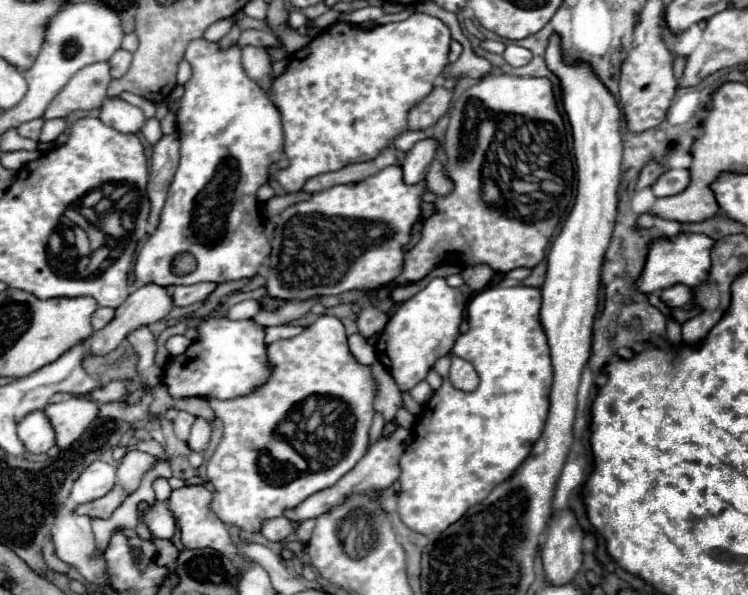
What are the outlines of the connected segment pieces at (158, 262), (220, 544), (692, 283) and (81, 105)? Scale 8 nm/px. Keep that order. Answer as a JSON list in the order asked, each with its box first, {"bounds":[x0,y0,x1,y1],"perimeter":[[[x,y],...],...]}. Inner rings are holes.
[{"bounds":[135,40,287,286],"perimeter":[[[193,40],[189,42],[187,46],[187,52],[185,52],[185,60],[193,66],[193,76],[191,80],[185,84],[185,94],[183,98],[179,100],[177,104],[177,110],[175,110],[175,116],[177,116],[177,134],[179,134],[179,142],[181,142],[181,162],[179,162],[179,168],[175,172],[175,178],[171,182],[171,188],[169,188],[169,194],[167,194],[167,202],[165,202],[165,208],[161,212],[161,224],[159,228],[155,230],[153,236],[149,236],[149,240],[145,242],[145,246],[141,248],[141,252],[137,254],[137,262],[135,262],[135,276],[139,282],[157,282],[161,286],[177,286],[177,284],[193,284],[193,282],[229,282],[229,280],[239,280],[239,278],[253,278],[259,268],[261,268],[261,262],[265,262],[265,258],[269,256],[271,252],[271,244],[263,232],[263,218],[261,218],[261,210],[259,210],[259,204],[257,204],[257,188],[267,184],[269,182],[269,166],[273,162],[277,162],[281,168],[287,166],[287,156],[283,152],[283,126],[281,126],[281,114],[279,110],[275,108],[275,104],[271,102],[269,94],[263,92],[259,88],[259,84],[255,80],[251,80],[243,66],[241,66],[241,50],[237,46],[231,46],[229,50],[219,50],[215,42],[207,42],[207,40]],[[179,252],[191,252],[197,260],[197,268],[193,274],[187,274],[187,276],[177,276],[173,274],[171,270],[171,260],[175,258],[175,254]]]},{"bounds":[169,486,233,556],"perimeter":[[[183,486],[179,490],[173,490],[173,494],[169,498],[169,508],[173,510],[173,516],[181,524],[181,540],[183,540],[185,548],[213,546],[215,550],[221,550],[223,554],[233,556],[233,540],[229,538],[227,526],[209,508],[211,500],[213,500],[213,494],[205,486]]]},{"bounds":[637,234,715,294],"perimeter":[[[677,234],[675,240],[655,240],[649,248],[645,270],[637,280],[637,288],[645,294],[671,288],[675,284],[683,284],[687,288],[697,288],[699,284],[707,282],[709,268],[711,268],[711,248],[715,240],[705,234]]]},{"bounds":[43,62,109,118],"perimeter":[[[95,62],[81,68],[49,104],[43,118],[65,118],[73,110],[95,110],[107,94],[109,78],[109,62]]]}]

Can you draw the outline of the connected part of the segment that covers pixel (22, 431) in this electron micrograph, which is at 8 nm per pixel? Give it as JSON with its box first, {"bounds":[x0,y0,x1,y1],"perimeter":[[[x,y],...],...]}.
{"bounds":[17,410,55,454],"perimeter":[[[35,410],[27,414],[17,426],[19,438],[25,444],[27,452],[41,454],[47,452],[55,444],[55,430],[43,410]]]}

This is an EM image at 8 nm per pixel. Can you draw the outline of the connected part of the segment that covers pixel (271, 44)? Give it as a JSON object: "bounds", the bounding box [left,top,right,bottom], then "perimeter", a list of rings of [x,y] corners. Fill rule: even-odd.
{"bounds":[237,30,281,48],"perimeter":[[[245,30],[239,40],[237,40],[237,46],[243,48],[243,46],[265,46],[265,48],[281,48],[281,40],[269,32],[269,30]]]}

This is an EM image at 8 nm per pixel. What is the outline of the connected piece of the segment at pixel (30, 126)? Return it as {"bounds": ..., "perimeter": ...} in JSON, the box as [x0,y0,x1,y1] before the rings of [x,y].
{"bounds":[17,118,43,140],"perimeter":[[[37,118],[37,120],[29,120],[25,124],[21,124],[17,128],[19,136],[23,138],[31,138],[31,140],[37,140],[39,138],[39,132],[41,132],[41,126],[43,126],[43,118]]]}

